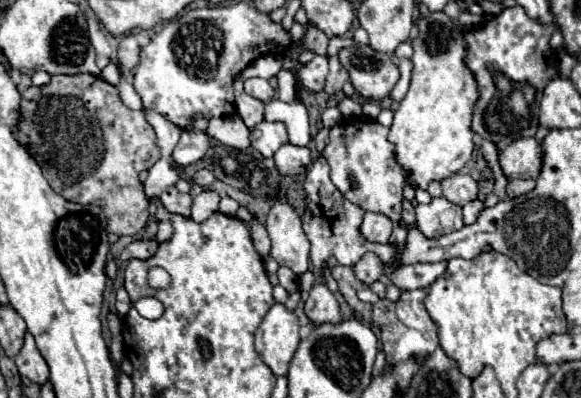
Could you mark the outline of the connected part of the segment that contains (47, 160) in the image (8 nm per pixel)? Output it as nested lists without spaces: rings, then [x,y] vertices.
[[[92,74],[76,76],[52,76],[48,86],[30,86],[22,94],[20,102],[20,122],[16,130],[16,140],[30,152],[30,156],[40,164],[44,178],[56,194],[80,204],[88,200],[96,204],[108,218],[108,232],[116,236],[138,236],[150,214],[148,198],[142,190],[138,174],[148,170],[158,158],[156,136],[144,118],[144,112],[130,110],[118,98],[118,90]]]

